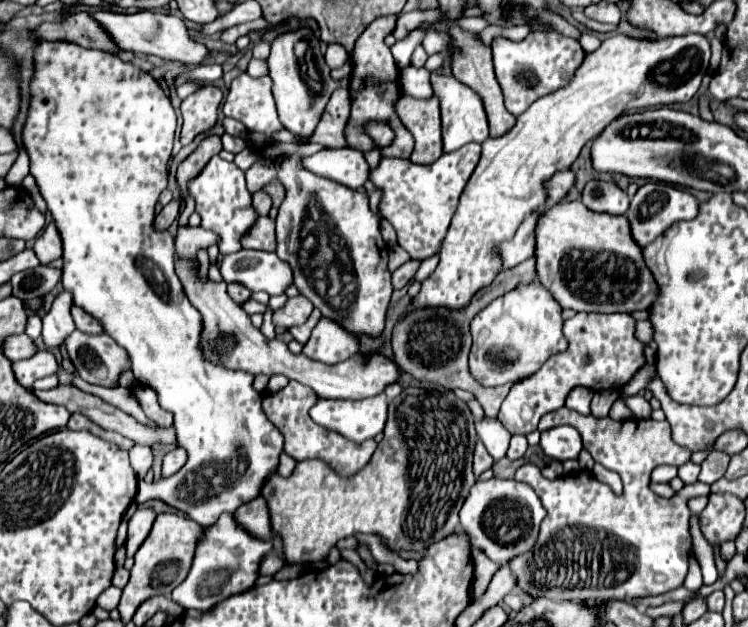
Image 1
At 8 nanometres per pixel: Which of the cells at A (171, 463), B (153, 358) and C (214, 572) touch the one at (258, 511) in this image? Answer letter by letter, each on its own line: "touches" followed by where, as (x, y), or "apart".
A: apart
B: touches (246, 501)
C: touches (249, 531)

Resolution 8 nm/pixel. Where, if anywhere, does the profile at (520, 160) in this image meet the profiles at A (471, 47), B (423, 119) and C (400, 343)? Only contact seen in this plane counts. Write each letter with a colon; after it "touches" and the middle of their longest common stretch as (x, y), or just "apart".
A: touches (506, 133)
B: apart
C: touches (463, 304)

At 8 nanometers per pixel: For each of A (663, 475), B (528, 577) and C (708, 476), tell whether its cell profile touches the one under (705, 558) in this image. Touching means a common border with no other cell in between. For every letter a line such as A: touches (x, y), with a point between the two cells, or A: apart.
A: apart
B: touches (690, 533)
C: apart

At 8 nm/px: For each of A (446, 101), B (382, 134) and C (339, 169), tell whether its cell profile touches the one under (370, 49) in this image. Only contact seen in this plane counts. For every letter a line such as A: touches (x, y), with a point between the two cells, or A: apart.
A: apart
B: touches (372, 139)
C: touches (356, 149)

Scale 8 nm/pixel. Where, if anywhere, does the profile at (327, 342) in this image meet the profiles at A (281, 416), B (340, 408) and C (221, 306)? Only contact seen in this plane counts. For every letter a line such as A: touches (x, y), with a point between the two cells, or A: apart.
A: apart
B: apart
C: touches (327, 363)

